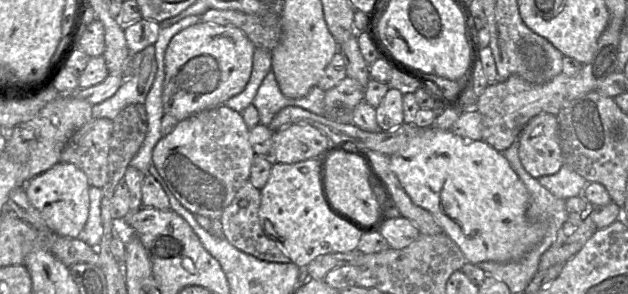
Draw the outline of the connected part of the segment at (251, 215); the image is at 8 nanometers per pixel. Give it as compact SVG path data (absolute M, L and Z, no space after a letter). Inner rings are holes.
M242 185L220 217L224 237L237 249L260 260L276 263L291 262L282 247L264 233L259 219L260 203L261 191L250 185Z

